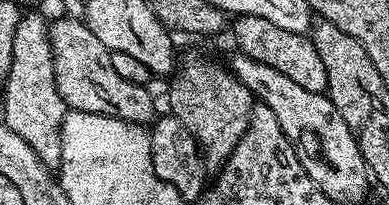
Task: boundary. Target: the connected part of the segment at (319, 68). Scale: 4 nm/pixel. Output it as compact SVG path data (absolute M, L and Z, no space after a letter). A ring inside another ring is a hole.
M242 16L238 19L239 26L235 36L239 39L238 51L259 60L262 64L273 66L283 74L293 78L295 82L305 86L307 90L326 93L329 88L329 69L319 48L310 35L287 30L271 22L269 18L260 16Z

